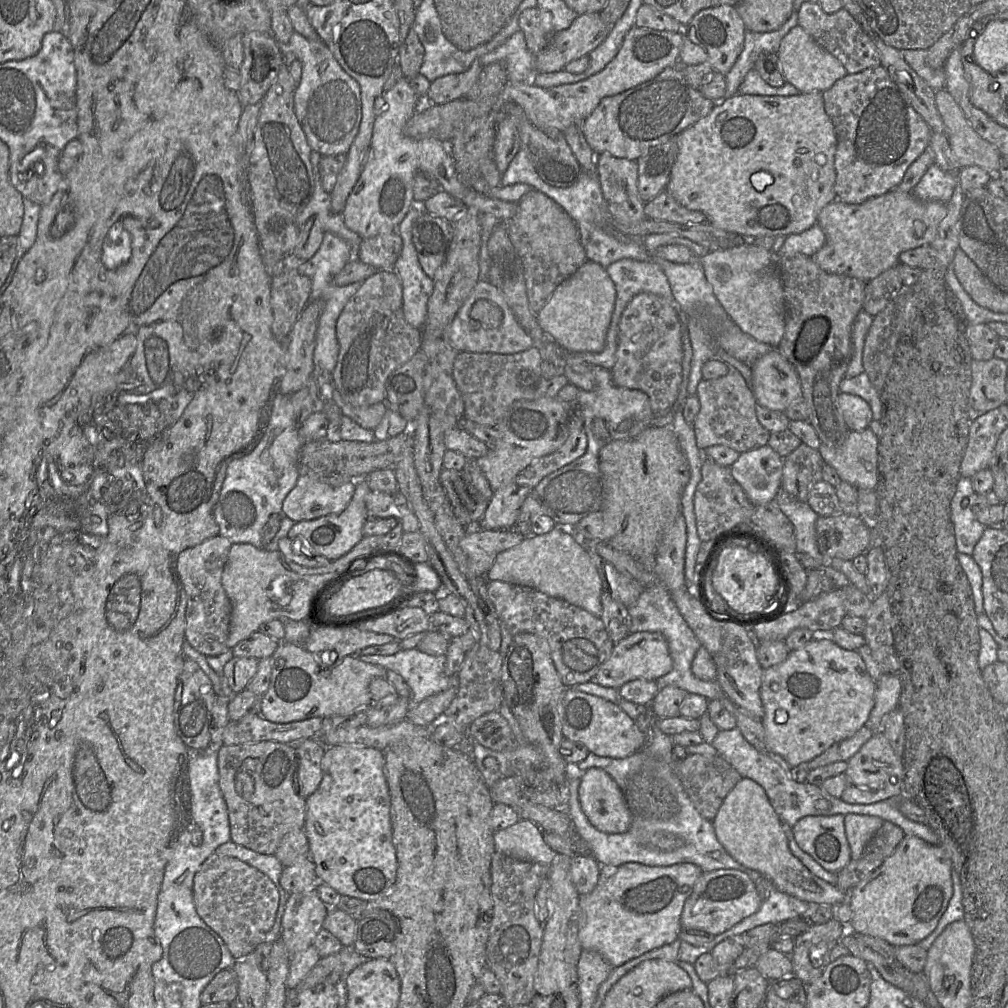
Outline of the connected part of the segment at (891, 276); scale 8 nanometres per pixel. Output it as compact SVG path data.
M897 267L887 269L866 283L862 310L874 317L898 295L902 287Z

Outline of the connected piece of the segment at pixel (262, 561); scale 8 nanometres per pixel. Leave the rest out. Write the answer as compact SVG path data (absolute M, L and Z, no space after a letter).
M366 536L348 553L329 565L307 567L286 558L280 550L268 551L249 543L233 543L222 573L222 586L230 599L232 612L227 646L234 646L273 619L306 620L316 613L323 591L361 558L380 548L382 536Z

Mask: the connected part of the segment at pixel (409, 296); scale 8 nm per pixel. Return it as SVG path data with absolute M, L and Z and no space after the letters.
M413 204L410 211L398 225L396 231L402 239L401 253L394 263L392 270L398 275L403 288L403 314L408 324L417 329L423 329L427 318L427 304L430 296L433 293L434 282L420 266L417 252L412 241L412 225L420 214L426 213L423 211L421 204Z

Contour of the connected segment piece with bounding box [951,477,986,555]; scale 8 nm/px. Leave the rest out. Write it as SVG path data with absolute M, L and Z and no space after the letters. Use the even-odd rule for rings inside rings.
M961 477L951 500L957 551L967 555L972 555L986 528L976 519L970 506L970 498L974 493L972 478Z

